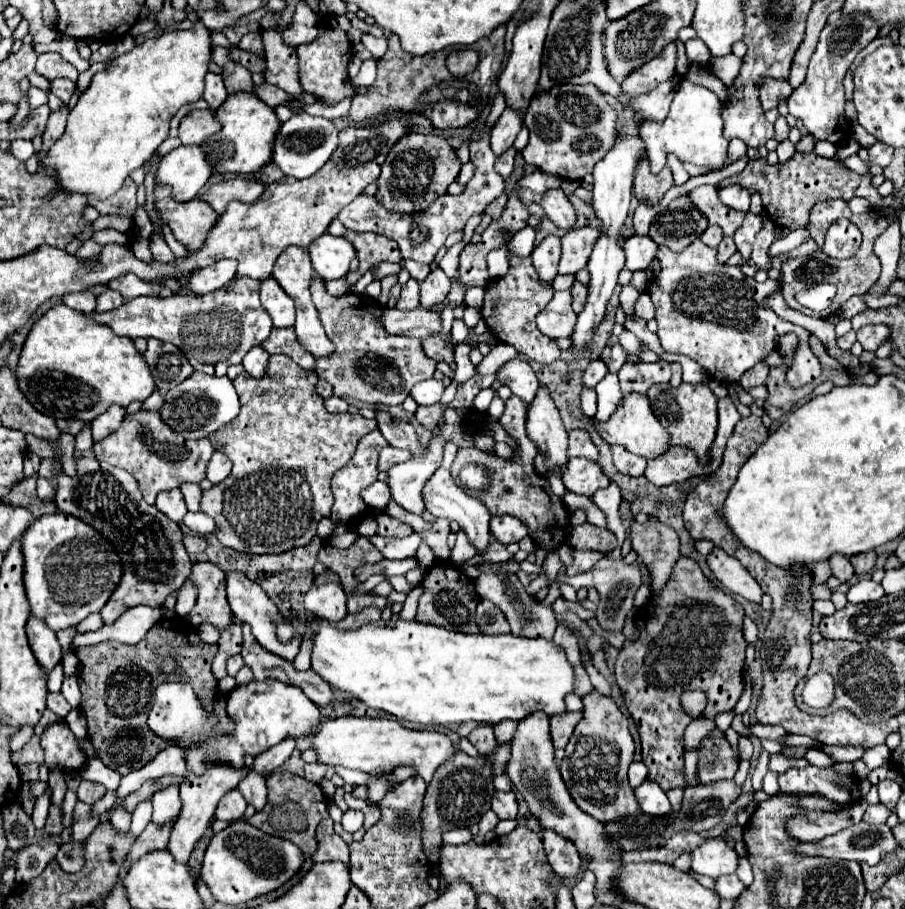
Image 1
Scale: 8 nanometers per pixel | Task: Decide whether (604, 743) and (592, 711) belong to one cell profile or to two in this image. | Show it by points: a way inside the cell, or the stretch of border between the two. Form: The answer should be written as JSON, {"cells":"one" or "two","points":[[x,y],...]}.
{"cells":"one","points":[[598,727]]}

